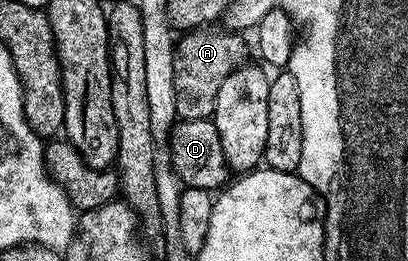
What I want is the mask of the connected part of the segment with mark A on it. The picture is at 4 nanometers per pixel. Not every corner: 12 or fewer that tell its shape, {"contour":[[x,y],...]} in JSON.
{"contour":[[183,32],[174,51],[181,120],[213,118],[220,83],[247,64],[241,32]]}

